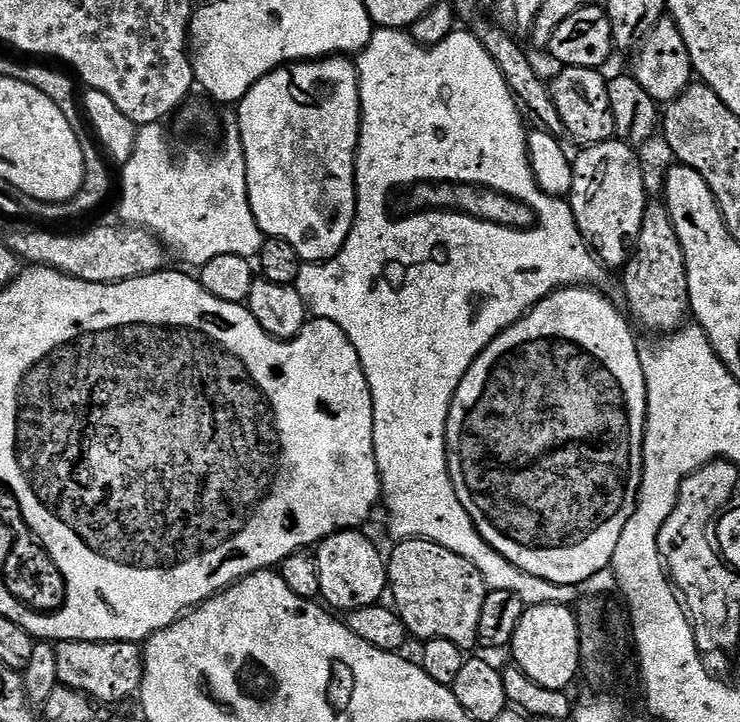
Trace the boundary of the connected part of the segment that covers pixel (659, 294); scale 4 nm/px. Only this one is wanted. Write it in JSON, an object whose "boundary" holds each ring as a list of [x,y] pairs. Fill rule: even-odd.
{"boundary":[[[663,202],[649,203],[642,218],[642,230],[636,239],[636,249],[622,269],[624,296],[628,299],[627,311],[631,319],[652,334],[667,334],[685,323],[684,315],[690,312],[688,303],[688,275],[686,258],[674,230],[674,222]]]}

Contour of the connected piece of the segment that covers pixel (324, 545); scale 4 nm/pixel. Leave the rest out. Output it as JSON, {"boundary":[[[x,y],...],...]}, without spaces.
{"boundary":[[[360,530],[336,532],[320,541],[314,552],[320,579],[319,599],[329,609],[337,613],[342,612],[340,614],[349,614],[362,610],[363,607],[379,605],[389,591],[385,553],[380,553],[375,542],[367,540],[364,534]]]}

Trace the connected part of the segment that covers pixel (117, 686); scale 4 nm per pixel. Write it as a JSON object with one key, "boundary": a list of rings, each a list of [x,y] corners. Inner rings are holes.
{"boundary":[[[62,640],[56,644],[56,653],[61,685],[82,693],[93,702],[112,704],[127,696],[135,697],[140,691],[144,677],[144,649],[139,643],[131,640]]]}

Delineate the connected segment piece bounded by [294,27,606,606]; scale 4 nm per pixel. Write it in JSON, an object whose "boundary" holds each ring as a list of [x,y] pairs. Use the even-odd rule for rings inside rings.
{"boundary":[[[377,27],[373,31],[370,42],[359,53],[355,61],[356,73],[360,75],[360,141],[356,151],[356,217],[352,223],[350,234],[337,256],[331,256],[323,262],[305,263],[299,270],[295,287],[302,296],[305,308],[319,320],[334,322],[350,338],[354,350],[358,350],[358,358],[362,362],[362,370],[366,374],[366,382],[370,386],[372,405],[374,406],[374,454],[380,471],[380,491],[382,493],[383,507],[388,507],[388,528],[396,535],[397,541],[401,540],[429,540],[438,546],[446,546],[454,554],[466,558],[482,574],[484,583],[491,590],[510,590],[522,598],[525,605],[545,603],[546,585],[542,578],[534,578],[526,574],[518,566],[514,566],[509,560],[504,560],[498,550],[494,550],[478,534],[470,514],[466,514],[466,506],[458,502],[458,494],[454,490],[454,482],[448,473],[448,451],[446,450],[446,422],[450,414],[450,406],[466,370],[502,334],[511,324],[517,324],[527,312],[531,310],[539,300],[545,300],[551,292],[562,288],[575,288],[577,286],[596,286],[596,283],[606,275],[606,269],[596,259],[591,248],[582,238],[578,226],[574,222],[572,205],[567,199],[559,196],[548,196],[538,186],[534,178],[534,170],[530,166],[528,157],[528,133],[524,128],[525,117],[522,109],[512,91],[506,86],[506,78],[502,78],[502,70],[486,54],[486,50],[479,40],[470,38],[467,31],[452,31],[452,33],[437,45],[424,47],[416,44],[415,39],[407,31],[399,28]],[[426,178],[446,178],[451,184],[479,184],[482,187],[508,195],[512,199],[520,200],[535,211],[535,225],[528,229],[507,228],[502,225],[494,225],[490,222],[480,221],[478,218],[461,215],[453,211],[417,211],[414,216],[404,216],[401,220],[392,220],[388,213],[388,199],[395,188],[403,184],[415,186],[425,183]]]}

